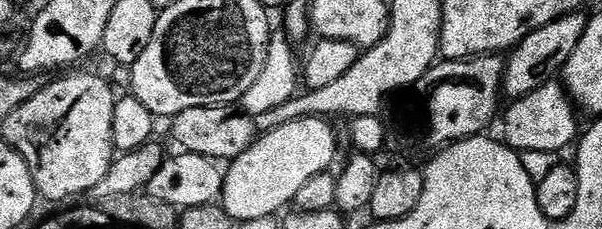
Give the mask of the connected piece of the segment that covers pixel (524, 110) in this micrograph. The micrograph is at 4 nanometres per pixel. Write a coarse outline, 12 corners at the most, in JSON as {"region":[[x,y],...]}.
{"region":[[562,83],[511,100],[502,143],[562,153],[580,135]]}

